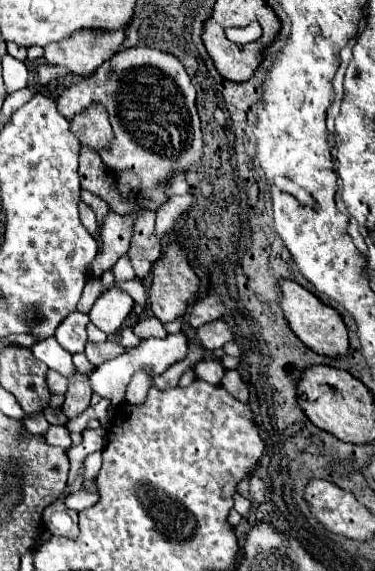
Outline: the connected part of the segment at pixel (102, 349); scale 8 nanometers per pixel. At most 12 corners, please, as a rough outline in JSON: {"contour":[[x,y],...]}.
{"contour":[[88,342],[86,356],[94,366],[122,354],[114,342]]}

